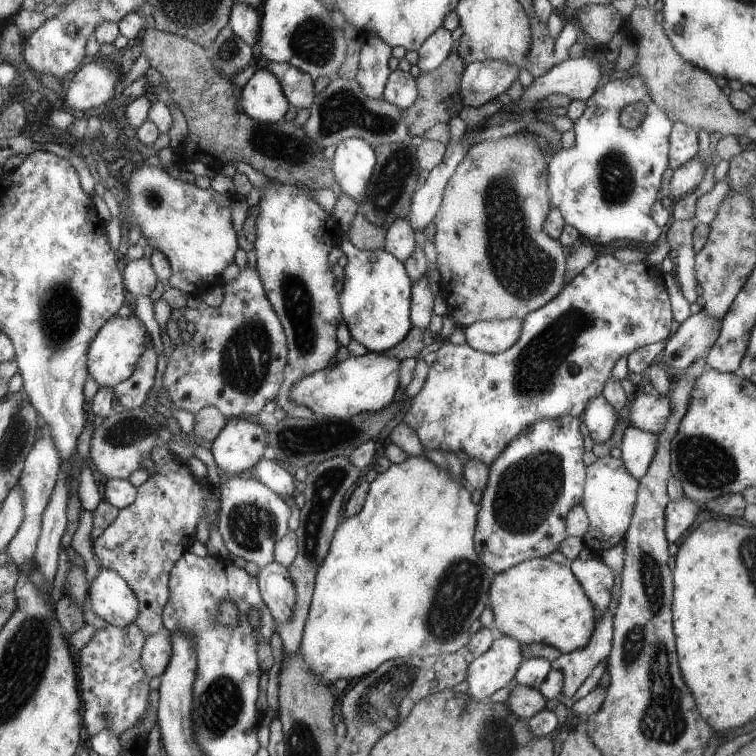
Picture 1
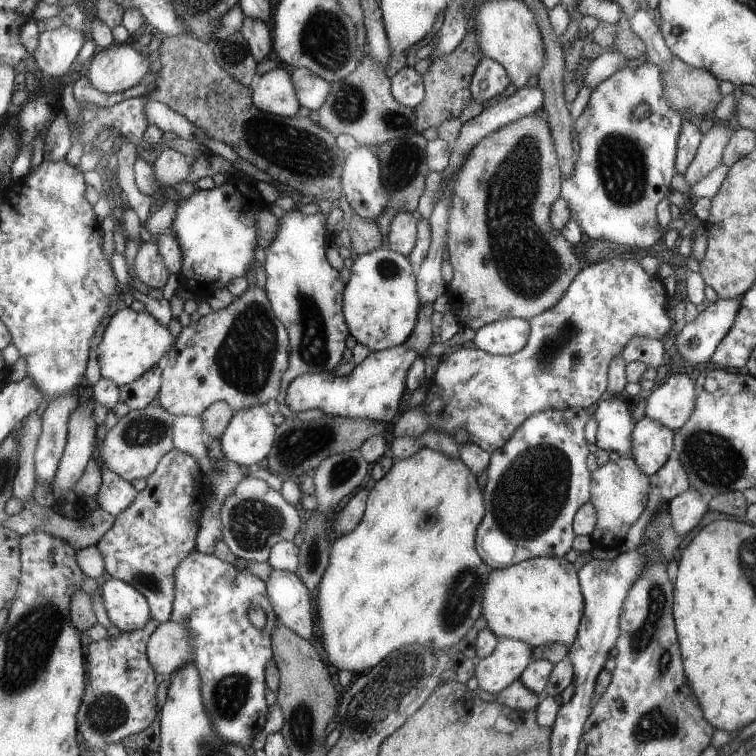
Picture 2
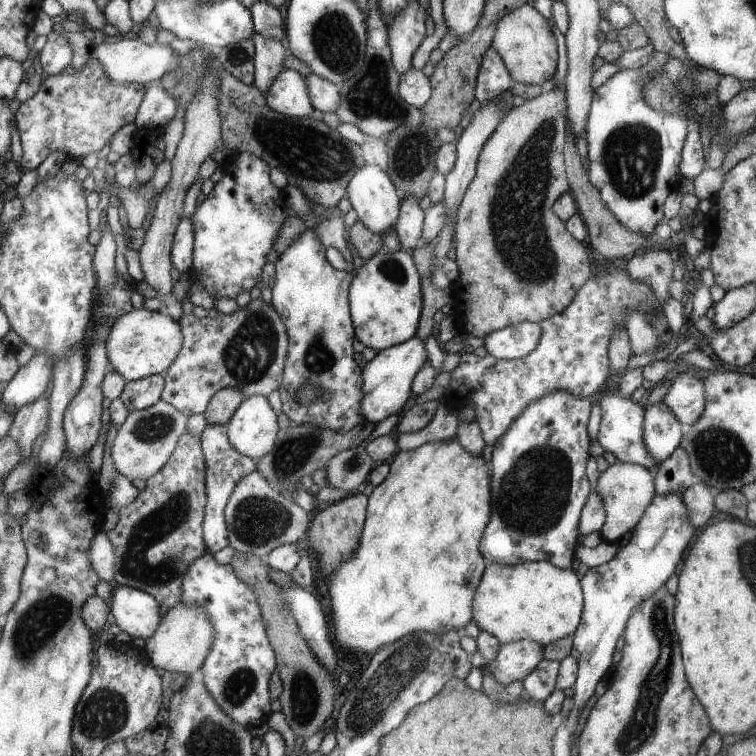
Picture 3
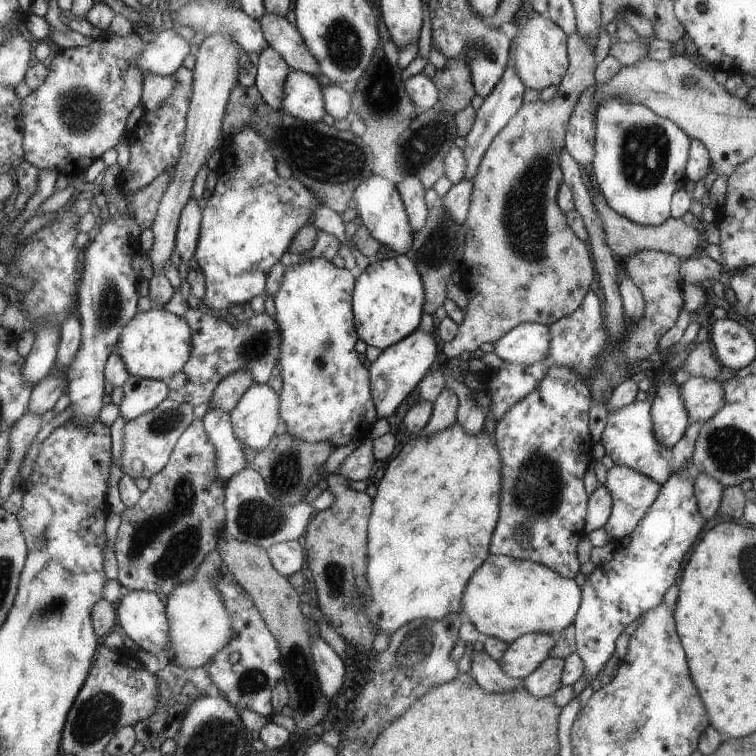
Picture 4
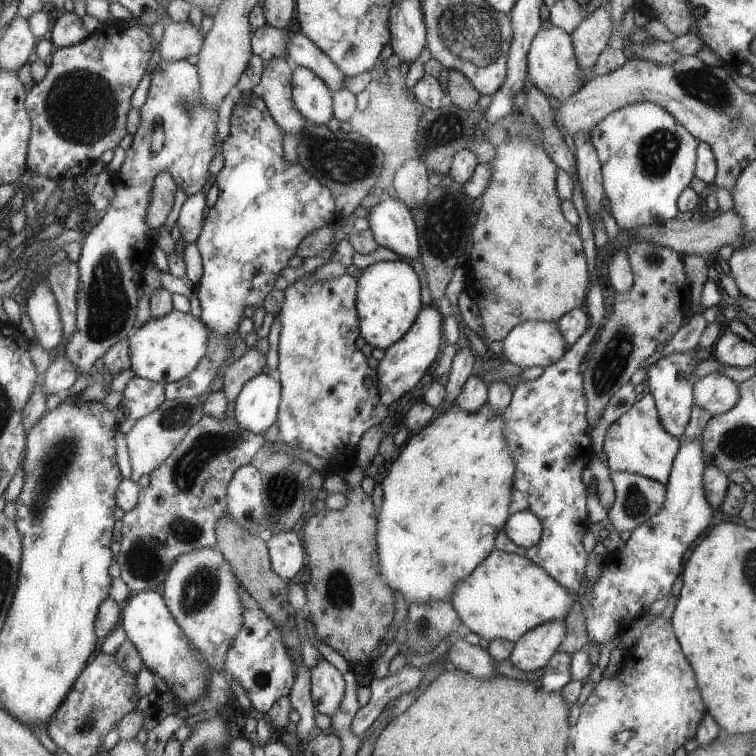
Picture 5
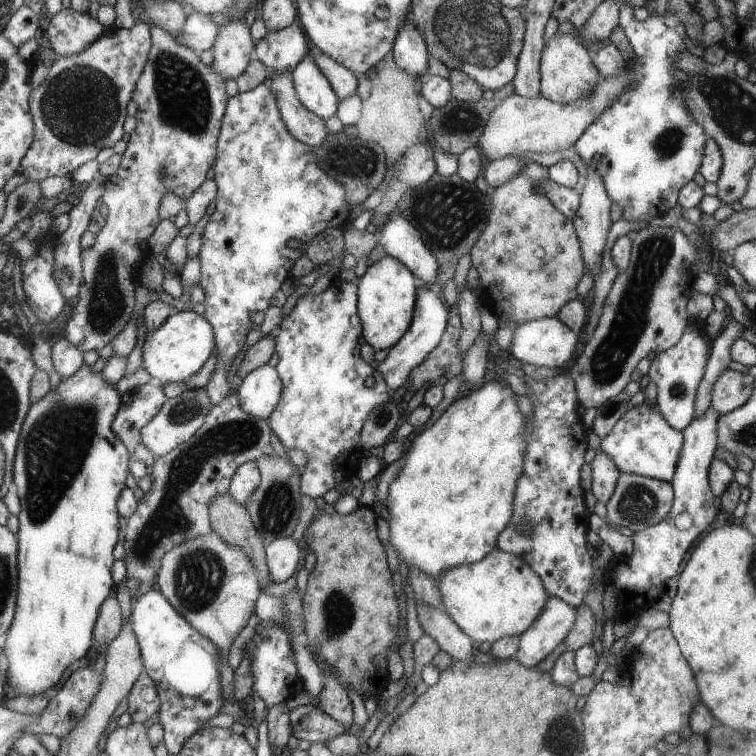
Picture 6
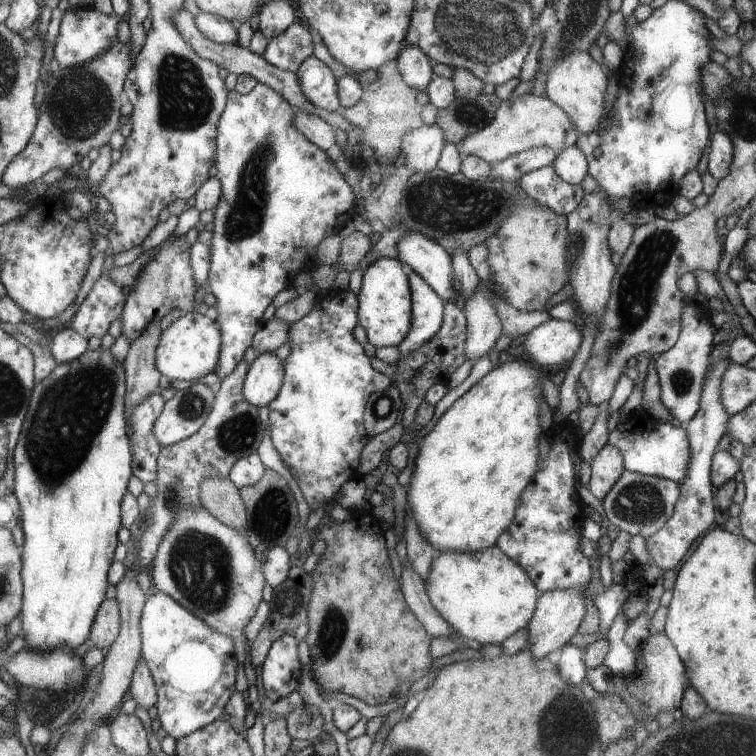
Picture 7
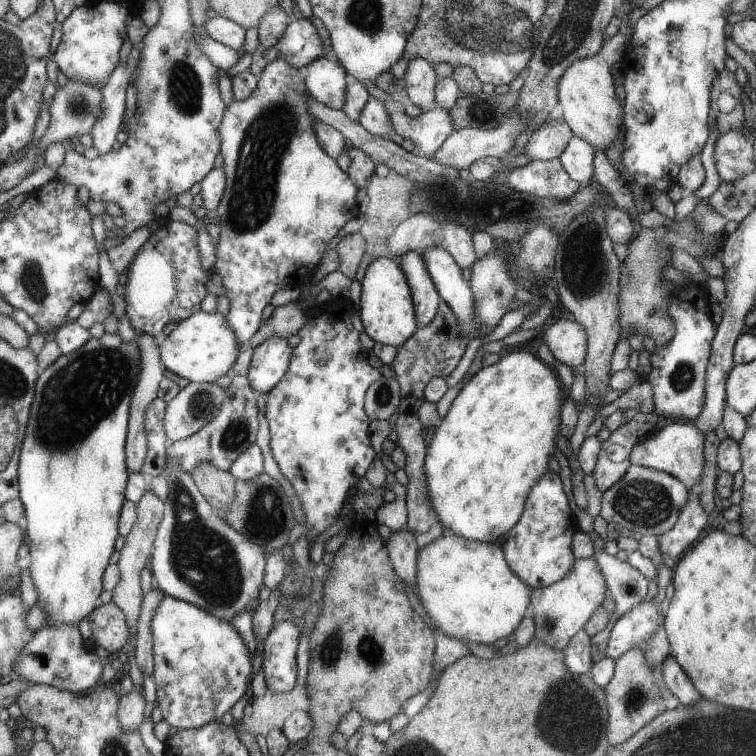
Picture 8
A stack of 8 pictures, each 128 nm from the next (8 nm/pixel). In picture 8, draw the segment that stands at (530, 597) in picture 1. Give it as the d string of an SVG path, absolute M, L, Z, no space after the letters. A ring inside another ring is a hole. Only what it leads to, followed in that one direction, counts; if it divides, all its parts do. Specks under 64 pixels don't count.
M449 534L438 536L429 544L421 547L416 556L415 594L424 611L441 630L442 634L459 642L476 642L491 644L499 638L509 636L520 624L523 610L529 602L529 590L503 560L503 548L498 543L482 543Z

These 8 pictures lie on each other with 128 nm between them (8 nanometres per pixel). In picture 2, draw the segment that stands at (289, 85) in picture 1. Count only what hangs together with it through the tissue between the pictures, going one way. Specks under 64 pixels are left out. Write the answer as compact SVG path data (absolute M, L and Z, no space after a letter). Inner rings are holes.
M288 67L291 75L293 90L297 103L309 110L316 110L325 102L325 96L329 92L329 83L323 78L312 74L307 68Z

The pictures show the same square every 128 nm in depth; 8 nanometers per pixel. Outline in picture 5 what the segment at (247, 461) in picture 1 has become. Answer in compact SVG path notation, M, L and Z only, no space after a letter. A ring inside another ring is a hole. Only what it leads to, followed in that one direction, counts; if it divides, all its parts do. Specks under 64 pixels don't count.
M262 372L247 379L230 404L231 416L245 430L263 435L278 413L279 383Z

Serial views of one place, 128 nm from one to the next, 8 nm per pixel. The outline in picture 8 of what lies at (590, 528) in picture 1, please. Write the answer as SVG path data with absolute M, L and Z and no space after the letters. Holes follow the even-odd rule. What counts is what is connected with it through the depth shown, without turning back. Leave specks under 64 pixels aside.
M629 465L625 474L600 496L599 516L605 522L619 524L630 532L659 536L667 533L688 501L688 488L673 475L644 466Z

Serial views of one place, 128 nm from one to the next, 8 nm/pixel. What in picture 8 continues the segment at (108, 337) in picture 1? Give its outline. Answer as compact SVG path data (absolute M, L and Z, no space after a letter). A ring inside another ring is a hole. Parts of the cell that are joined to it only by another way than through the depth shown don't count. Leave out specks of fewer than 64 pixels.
M197 311L185 320L175 324L168 336L160 337L158 346L160 362L166 370L194 383L215 383L229 370L237 358L237 340L227 319L215 311L204 313Z

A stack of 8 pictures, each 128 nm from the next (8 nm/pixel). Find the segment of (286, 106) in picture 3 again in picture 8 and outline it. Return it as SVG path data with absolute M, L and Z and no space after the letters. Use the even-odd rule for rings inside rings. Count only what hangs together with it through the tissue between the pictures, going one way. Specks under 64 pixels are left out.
M319 56L302 70L308 96L330 109L341 109L350 78L337 61Z

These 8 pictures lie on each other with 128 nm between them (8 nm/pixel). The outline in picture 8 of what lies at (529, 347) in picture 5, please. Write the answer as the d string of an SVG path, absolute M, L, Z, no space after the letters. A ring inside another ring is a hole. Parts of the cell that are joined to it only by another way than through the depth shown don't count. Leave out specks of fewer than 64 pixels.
M557 320L556 322L547 322L546 327L547 329L542 332L541 337L543 343L551 351L552 356L569 367L575 366L580 368L587 353L588 335L584 326L573 320Z

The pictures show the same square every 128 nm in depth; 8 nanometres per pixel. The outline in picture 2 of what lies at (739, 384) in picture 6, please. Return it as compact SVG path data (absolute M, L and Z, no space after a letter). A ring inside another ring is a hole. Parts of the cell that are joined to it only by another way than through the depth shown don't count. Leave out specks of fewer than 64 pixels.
M687 374L671 375L645 399L644 416L676 431L695 408L695 382Z

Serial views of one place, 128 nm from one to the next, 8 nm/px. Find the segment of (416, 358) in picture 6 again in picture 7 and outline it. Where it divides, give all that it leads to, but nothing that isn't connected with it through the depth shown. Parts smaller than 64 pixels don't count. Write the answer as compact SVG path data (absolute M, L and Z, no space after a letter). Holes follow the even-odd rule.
M409 272L409 286L412 291L411 328L404 340L395 347L398 350L398 359L431 339L443 320L443 300L424 278L416 272Z

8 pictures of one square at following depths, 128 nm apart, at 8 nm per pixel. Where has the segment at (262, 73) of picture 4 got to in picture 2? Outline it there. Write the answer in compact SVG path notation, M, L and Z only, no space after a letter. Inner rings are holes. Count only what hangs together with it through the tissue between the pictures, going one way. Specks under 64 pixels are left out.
M243 16L238 32L243 36L243 40L247 42L250 54L256 63L267 58L269 52L271 52L271 36L269 26L265 22Z

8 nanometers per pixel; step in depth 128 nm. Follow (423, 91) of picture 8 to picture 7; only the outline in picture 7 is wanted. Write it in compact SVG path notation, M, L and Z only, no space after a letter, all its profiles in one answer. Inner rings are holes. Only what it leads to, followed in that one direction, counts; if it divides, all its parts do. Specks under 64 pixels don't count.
M405 45L395 60L400 77L417 92L427 90L433 72L426 54L417 46Z

